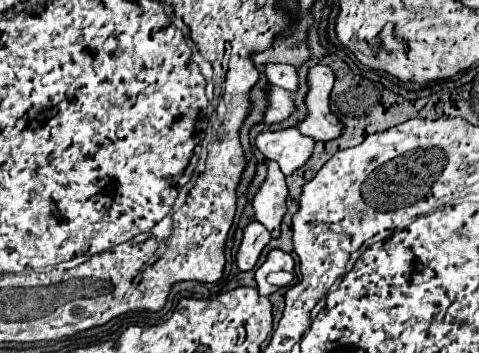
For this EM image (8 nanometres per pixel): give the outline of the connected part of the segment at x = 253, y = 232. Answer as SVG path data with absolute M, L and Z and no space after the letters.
M251 221L243 229L243 239L241 239L241 245L237 251L237 267L241 271L253 269L253 265L257 263L257 259L261 255L261 249L267 245L269 239L271 239L269 231L261 223Z

